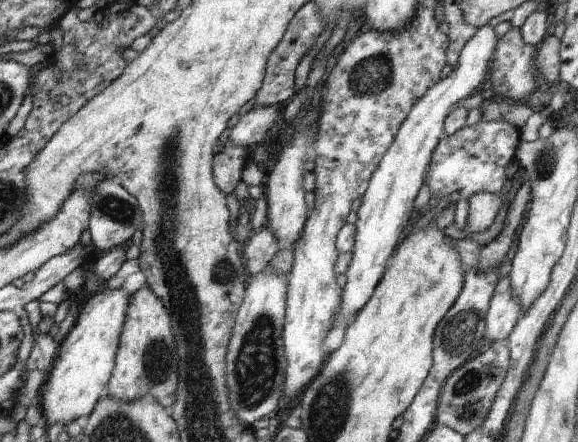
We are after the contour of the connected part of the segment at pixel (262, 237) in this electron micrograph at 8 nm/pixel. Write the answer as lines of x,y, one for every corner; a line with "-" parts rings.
266,227
252,236
244,250
245,270
247,277
260,274
268,262
278,252
278,240
274,238
272,230

